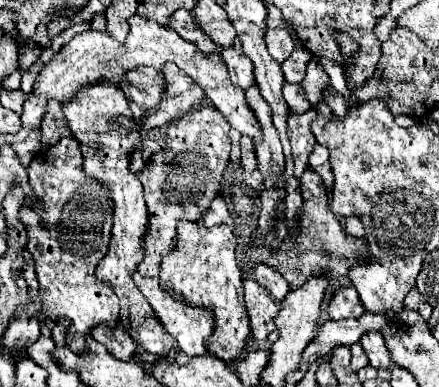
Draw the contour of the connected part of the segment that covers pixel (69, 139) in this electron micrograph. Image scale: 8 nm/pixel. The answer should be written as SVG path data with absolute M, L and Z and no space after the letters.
M64 136L60 138L58 144L54 146L44 146L38 156L32 160L28 168L30 176L30 188L34 190L34 196L42 204L42 214L36 214L30 204L22 204L20 208L20 220L26 228L26 248L34 258L34 268L36 276L40 282L40 304L42 304L42 314L58 322L58 318L68 316L70 318L70 328L68 328L68 346L76 352L84 352L86 344L84 338L88 332L106 322L110 328L116 326L118 322L118 296L112 292L110 286L98 282L94 278L96 264L104 258L104 252L108 252L108 240L110 240L110 230L112 230L112 196L108 196L108 190L104 184L98 180L92 180L92 176L86 176L82 168L82 152L80 152L80 142L74 136Z

